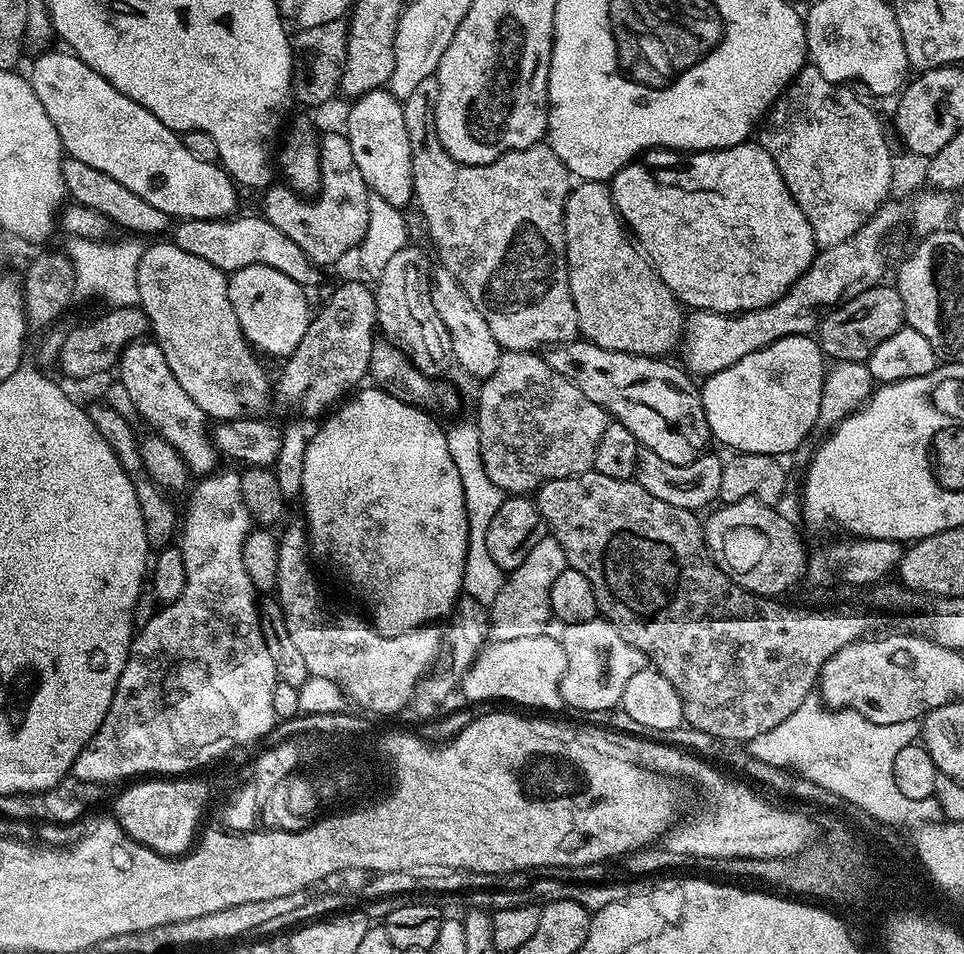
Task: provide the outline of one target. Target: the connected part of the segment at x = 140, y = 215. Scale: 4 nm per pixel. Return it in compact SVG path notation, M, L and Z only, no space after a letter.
M71 158L64 160L64 185L68 188L68 196L75 203L90 206L90 210L98 210L98 214L102 214L113 225L118 224L130 231L127 233L135 234L140 238L145 238L144 236L156 238L161 235L159 232L169 231L170 217L166 213L150 206L146 198L138 198L134 190L126 190L122 182L114 182L114 178L102 174L102 170L94 170L94 166L86 166L86 162L78 162Z

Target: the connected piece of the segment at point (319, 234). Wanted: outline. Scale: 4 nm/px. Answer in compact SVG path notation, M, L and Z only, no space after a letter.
M343 131L332 132L319 143L321 182L314 198L307 200L288 186L269 186L262 192L262 215L278 226L290 242L298 242L314 263L327 266L342 259L351 248L353 251L366 234L370 189L362 178L362 170L358 170L354 162L354 150L350 150L350 142Z

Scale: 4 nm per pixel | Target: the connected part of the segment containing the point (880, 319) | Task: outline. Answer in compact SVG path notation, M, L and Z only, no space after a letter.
M895 287L868 288L857 296L849 295L843 302L829 307L818 320L818 343L825 357L833 361L867 361L881 342L886 342L890 334L905 327L902 298Z

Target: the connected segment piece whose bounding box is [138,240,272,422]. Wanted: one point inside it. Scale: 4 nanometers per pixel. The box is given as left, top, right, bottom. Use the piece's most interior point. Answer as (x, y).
(187, 303)

